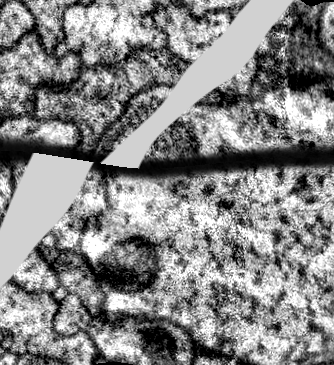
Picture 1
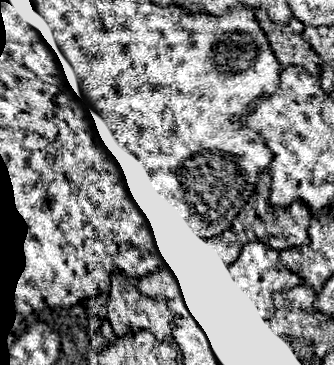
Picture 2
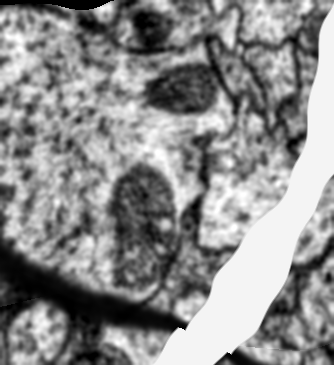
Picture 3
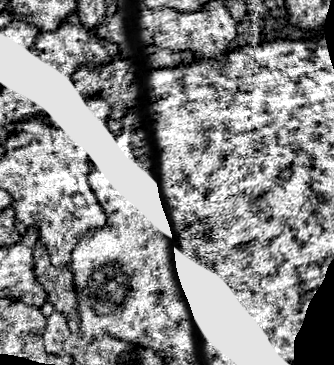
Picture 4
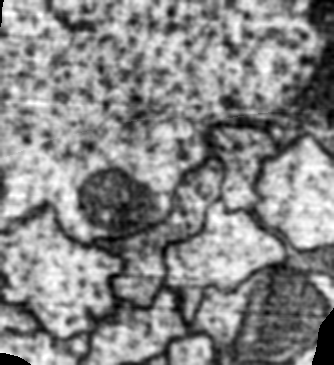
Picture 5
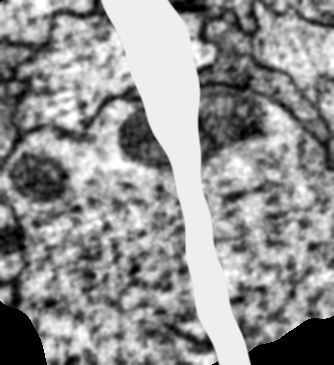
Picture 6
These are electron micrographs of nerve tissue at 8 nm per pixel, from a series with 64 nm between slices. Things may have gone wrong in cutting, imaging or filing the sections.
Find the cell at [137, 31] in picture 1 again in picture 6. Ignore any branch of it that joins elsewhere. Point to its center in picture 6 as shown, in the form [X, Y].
[289, 42]

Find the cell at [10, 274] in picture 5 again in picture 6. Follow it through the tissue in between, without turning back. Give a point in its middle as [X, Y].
[94, 60]

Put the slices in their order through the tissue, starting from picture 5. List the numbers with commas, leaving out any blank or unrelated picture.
5, 2, 6, 4, 3, 1

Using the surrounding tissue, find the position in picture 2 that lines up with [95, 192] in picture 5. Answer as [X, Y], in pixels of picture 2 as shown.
[206, 157]

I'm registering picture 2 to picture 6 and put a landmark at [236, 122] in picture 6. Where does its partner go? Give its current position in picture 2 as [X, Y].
[200, 210]

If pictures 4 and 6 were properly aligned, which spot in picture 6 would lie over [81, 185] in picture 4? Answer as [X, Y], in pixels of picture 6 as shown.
[102, 98]

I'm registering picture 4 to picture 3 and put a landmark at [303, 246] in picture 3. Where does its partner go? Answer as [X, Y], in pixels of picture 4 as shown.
[40, 132]

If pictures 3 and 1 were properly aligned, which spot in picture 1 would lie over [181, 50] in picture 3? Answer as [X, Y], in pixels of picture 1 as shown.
[129, 316]

